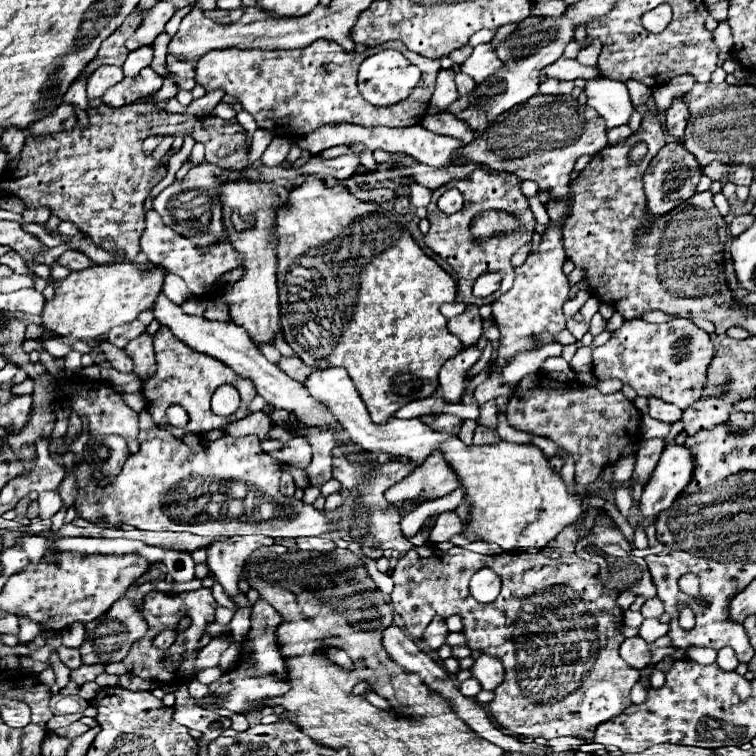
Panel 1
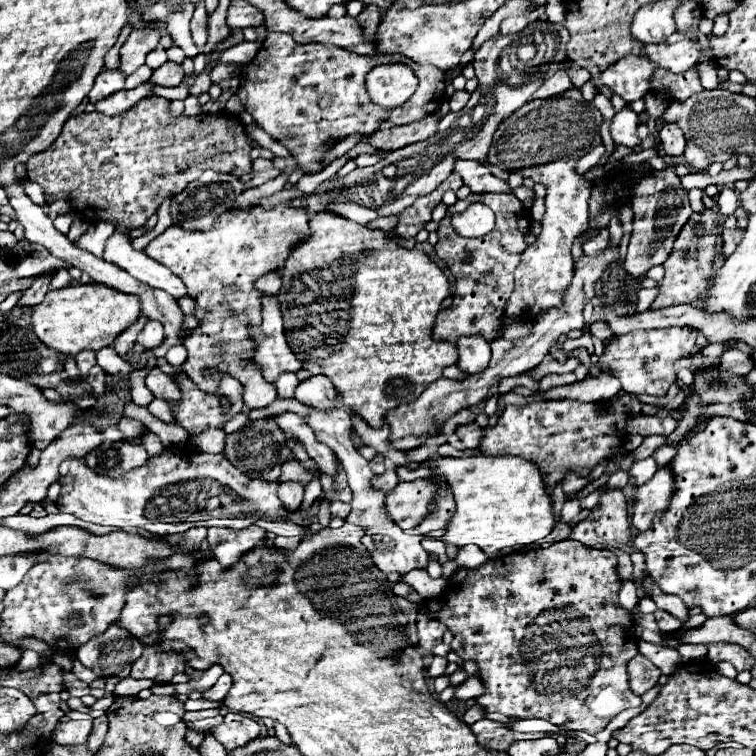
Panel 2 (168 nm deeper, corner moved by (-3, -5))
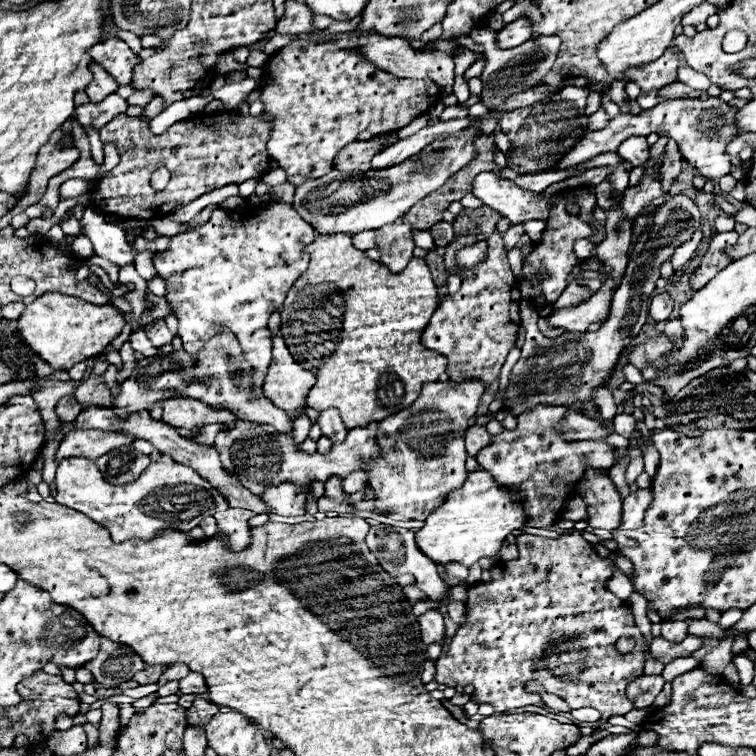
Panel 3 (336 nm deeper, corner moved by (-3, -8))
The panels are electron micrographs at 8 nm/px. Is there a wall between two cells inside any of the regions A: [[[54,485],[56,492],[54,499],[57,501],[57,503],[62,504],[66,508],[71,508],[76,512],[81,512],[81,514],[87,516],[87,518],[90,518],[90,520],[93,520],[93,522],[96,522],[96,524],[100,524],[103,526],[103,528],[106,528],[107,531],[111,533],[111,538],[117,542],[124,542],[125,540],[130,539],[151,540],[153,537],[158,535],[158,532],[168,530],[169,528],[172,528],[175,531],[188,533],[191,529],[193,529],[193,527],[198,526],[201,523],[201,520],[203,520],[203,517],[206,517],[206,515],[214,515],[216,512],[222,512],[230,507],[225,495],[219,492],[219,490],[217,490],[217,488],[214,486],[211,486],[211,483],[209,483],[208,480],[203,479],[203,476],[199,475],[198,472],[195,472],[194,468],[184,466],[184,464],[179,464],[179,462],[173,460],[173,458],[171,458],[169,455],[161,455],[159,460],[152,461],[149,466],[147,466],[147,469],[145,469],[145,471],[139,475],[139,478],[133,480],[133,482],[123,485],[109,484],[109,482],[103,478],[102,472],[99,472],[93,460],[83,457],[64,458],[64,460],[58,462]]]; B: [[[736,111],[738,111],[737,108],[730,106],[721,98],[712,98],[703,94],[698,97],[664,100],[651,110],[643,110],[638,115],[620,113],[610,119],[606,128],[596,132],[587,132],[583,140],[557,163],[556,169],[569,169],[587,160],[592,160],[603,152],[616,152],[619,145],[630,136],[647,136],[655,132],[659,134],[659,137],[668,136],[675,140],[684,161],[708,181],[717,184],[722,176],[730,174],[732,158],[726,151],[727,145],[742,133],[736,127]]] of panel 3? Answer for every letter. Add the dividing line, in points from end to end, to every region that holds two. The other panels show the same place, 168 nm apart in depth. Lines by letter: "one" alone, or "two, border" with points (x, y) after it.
A: one
B: one

